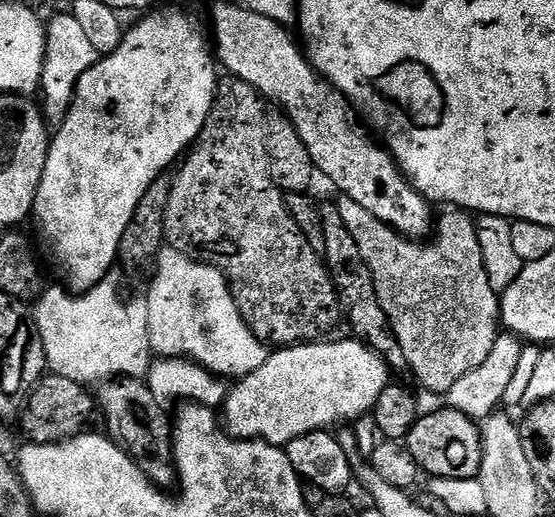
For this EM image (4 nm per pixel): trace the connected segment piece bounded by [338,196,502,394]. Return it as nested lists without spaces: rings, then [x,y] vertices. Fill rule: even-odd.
[[[348,196],[339,197],[338,207],[342,214],[342,222],[346,222],[346,230],[350,230],[354,242],[358,242],[358,250],[362,250],[362,258],[366,258],[366,266],[370,266],[370,274],[374,274],[374,290],[378,290],[378,302],[382,302],[382,310],[386,310],[386,318],[390,318],[390,326],[398,338],[398,346],[402,346],[402,354],[406,354],[406,362],[410,372],[413,372],[420,379],[420,384],[426,391],[447,394],[460,378],[470,374],[472,370],[478,370],[478,366],[482,366],[482,362],[486,362],[486,358],[490,358],[490,350],[494,349],[495,340],[502,333],[500,296],[490,286],[486,262],[482,260],[482,246],[478,244],[476,220],[464,210],[445,211],[448,213],[441,220],[439,217],[435,221],[434,235],[431,239],[427,242],[417,242],[400,235],[390,226],[383,224],[378,218],[374,218],[374,214],[370,214],[370,210],[362,210],[362,206],[358,206],[358,202],[354,202]]]

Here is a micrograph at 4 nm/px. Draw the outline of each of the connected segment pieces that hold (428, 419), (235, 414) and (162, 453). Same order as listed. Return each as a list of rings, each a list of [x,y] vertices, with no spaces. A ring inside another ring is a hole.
[[[441,406],[437,412],[425,411],[414,430],[410,430],[406,447],[414,462],[418,462],[421,473],[428,475],[429,472],[429,477],[437,480],[474,480],[479,477],[482,466],[480,424],[458,410]]]
[[[355,338],[347,339],[336,340],[333,344],[305,342],[273,351],[258,370],[243,377],[237,383],[240,385],[229,391],[228,399],[222,405],[222,424],[228,435],[235,436],[237,440],[265,440],[267,444],[287,446],[302,434],[332,430],[343,420],[356,422],[367,417],[382,390],[389,386],[390,369],[367,344],[361,344]]]
[[[117,378],[101,383],[94,392],[98,405],[99,415],[102,417],[102,424],[106,429],[106,435],[109,440],[114,441],[127,456],[133,460],[142,470],[142,474],[146,474],[146,478],[150,478],[150,482],[155,484],[161,490],[172,490],[177,487],[178,477],[176,475],[176,452],[172,448],[172,429],[173,421],[166,413],[165,405],[158,402],[158,398],[154,398],[154,394],[150,394],[147,383],[140,378]]]

